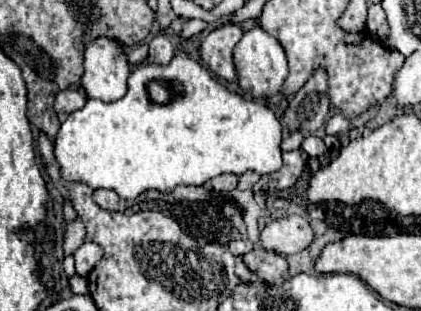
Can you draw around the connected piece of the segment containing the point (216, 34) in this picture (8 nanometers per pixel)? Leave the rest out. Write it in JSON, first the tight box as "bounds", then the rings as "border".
{"bounds":[201,24,243,82],"border":[[[225,24],[203,38],[201,58],[209,68],[227,82],[237,82],[237,70],[233,62],[233,48],[241,40],[243,30],[239,24]]]}

